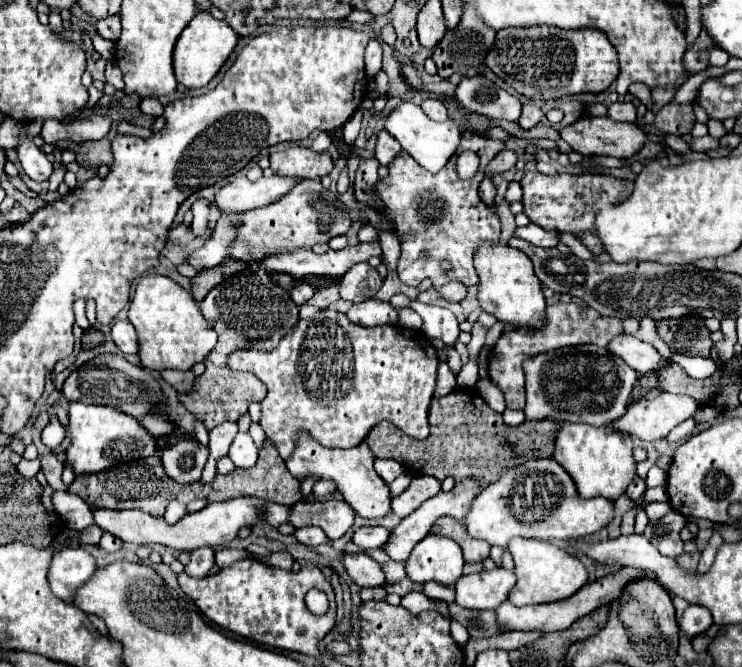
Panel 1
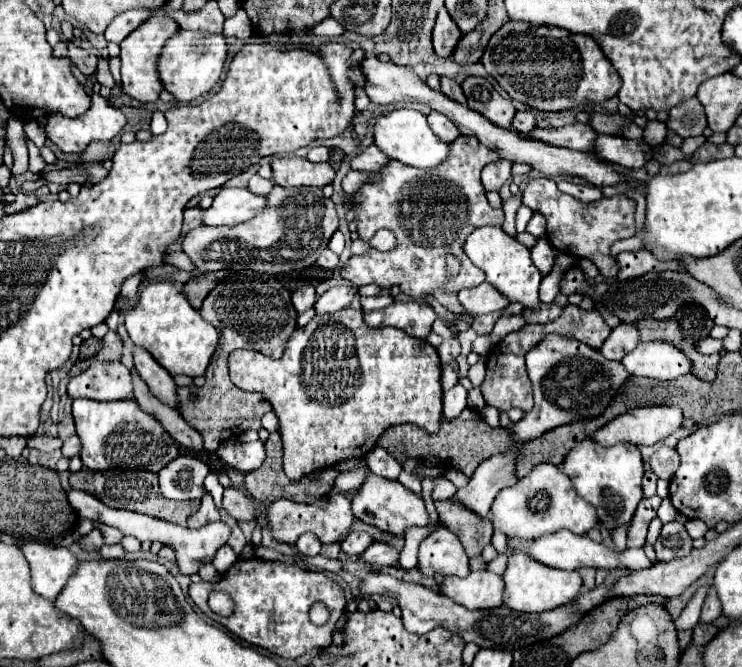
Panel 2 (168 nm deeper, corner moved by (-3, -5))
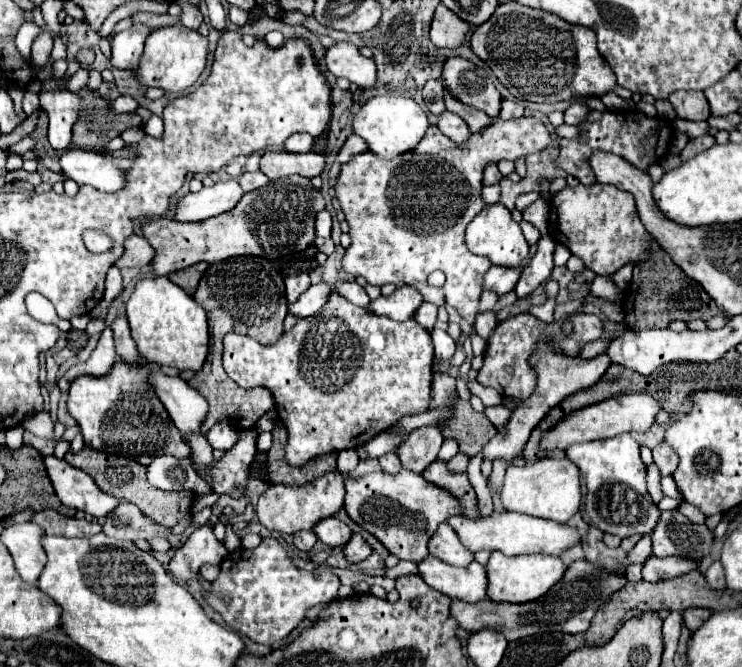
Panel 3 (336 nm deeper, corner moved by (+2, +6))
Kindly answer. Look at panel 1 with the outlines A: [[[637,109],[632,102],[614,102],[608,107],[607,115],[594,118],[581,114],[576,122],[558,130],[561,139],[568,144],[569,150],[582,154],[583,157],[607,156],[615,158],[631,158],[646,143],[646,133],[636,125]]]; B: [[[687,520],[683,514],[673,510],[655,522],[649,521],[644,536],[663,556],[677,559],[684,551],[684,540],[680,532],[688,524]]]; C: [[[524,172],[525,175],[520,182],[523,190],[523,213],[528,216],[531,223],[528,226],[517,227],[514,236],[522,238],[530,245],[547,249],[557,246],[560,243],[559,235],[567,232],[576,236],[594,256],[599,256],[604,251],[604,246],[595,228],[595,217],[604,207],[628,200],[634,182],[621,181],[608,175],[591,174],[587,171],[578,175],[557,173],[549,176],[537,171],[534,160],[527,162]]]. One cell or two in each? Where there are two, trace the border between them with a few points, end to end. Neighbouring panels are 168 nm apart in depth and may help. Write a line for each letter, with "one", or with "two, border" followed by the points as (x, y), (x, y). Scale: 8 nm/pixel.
A: two, border (606, 115), (615, 121), (635, 123)
B: one
C: two, border (531, 222), (535, 222), (542, 228), (559, 234)

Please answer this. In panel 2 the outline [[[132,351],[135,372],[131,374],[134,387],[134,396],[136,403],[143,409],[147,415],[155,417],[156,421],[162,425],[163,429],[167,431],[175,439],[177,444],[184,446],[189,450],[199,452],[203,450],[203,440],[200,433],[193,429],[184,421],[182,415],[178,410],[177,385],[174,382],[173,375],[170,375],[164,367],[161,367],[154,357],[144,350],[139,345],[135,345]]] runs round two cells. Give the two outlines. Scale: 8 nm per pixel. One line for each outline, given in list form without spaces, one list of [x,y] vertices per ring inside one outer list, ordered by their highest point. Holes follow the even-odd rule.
[[[135,345],[132,351],[135,372],[146,382],[150,392],[167,403],[172,408],[178,409],[177,385],[174,382],[173,375],[170,375],[164,367],[161,367],[154,357],[139,345]]]
[[[137,372],[132,373],[131,376],[134,396],[140,409],[143,409],[147,415],[155,417],[156,421],[171,435],[172,439],[176,440],[179,446],[182,445],[184,448],[195,452],[203,450],[202,436],[184,421],[179,410],[170,407],[162,400],[158,400]]]

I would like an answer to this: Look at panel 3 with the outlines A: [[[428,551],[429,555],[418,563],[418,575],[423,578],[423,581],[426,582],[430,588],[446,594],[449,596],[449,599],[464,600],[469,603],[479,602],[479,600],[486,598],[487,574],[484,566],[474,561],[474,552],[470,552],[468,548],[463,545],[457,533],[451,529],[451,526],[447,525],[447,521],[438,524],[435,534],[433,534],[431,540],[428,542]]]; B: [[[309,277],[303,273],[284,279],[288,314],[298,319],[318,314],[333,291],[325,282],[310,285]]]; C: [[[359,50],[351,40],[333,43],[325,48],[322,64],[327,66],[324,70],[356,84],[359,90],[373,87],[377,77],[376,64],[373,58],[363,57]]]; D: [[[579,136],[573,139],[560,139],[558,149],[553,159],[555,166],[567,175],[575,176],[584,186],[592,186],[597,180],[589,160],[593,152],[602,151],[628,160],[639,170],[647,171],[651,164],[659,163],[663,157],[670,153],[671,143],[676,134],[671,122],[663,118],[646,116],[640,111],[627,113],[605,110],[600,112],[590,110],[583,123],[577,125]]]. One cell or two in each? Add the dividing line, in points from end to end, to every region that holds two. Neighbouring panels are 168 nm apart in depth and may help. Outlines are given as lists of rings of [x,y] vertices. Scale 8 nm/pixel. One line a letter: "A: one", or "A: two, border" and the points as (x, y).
A: two, border (429, 555), (434, 555), (443, 561), (457, 566), (464, 566), (473, 561)
B: two, border (310, 285), (294, 302), (288, 304)
C: one
D: one

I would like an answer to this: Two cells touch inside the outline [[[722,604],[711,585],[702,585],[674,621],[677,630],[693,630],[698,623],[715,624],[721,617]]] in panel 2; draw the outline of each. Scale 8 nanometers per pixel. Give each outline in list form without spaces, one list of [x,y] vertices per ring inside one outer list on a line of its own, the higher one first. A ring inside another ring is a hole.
[[[711,585],[698,587],[698,591],[694,593],[694,596],[688,601],[680,616],[674,621],[677,630],[693,630],[693,627],[699,623],[701,609],[710,588],[712,588]]]
[[[710,588],[710,591],[704,600],[699,623],[702,624],[715,624],[715,621],[721,617],[722,614],[722,604],[720,599],[718,599],[716,590]]]

